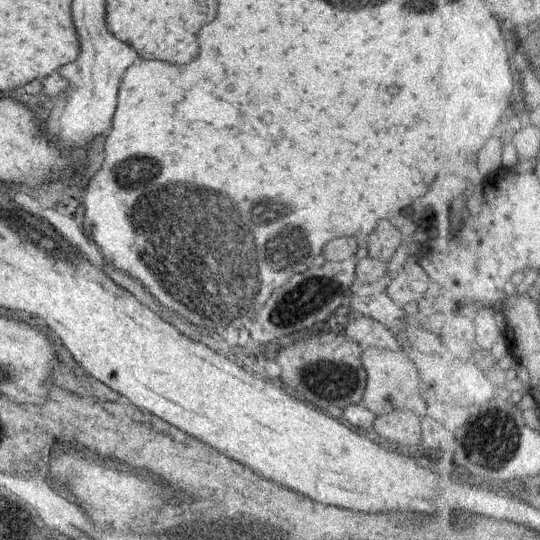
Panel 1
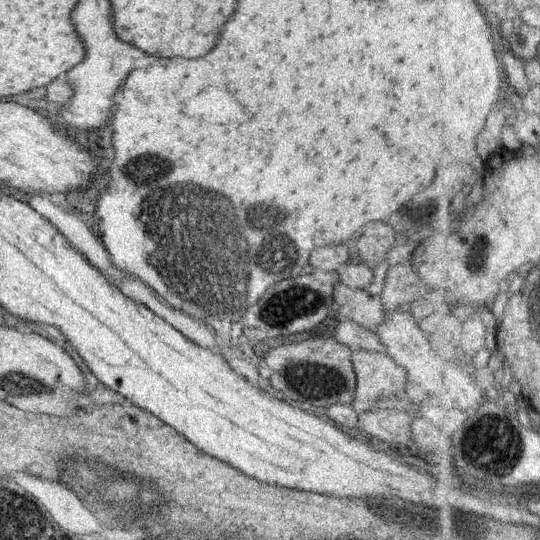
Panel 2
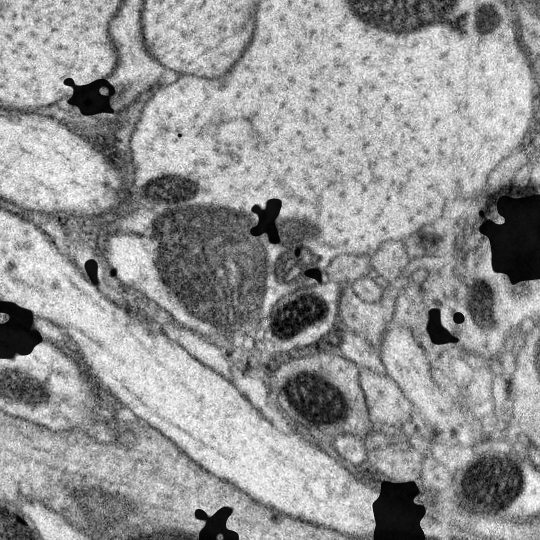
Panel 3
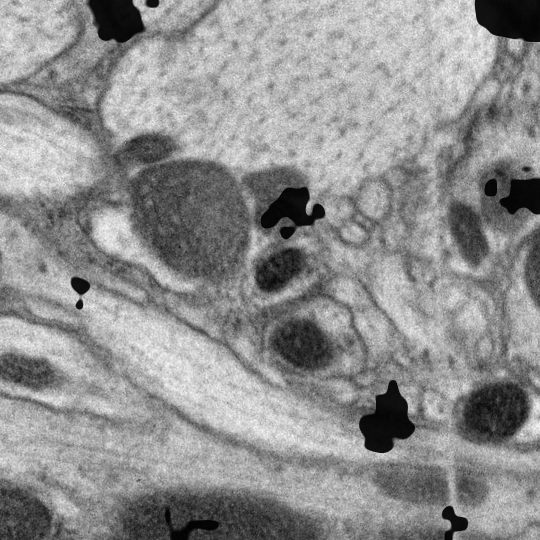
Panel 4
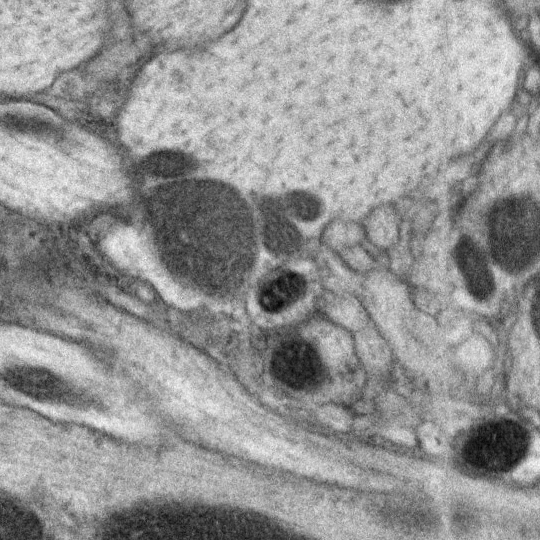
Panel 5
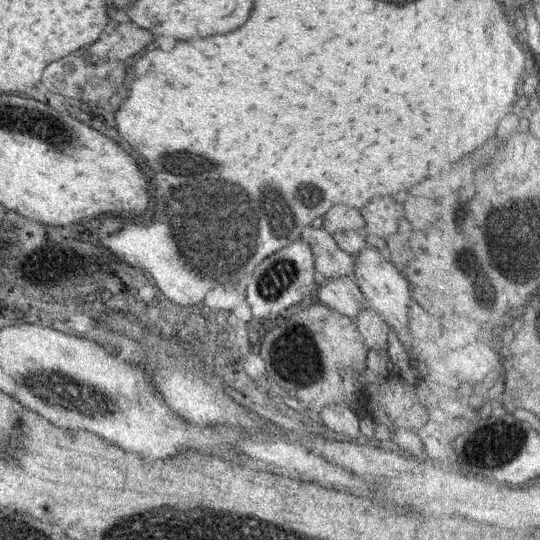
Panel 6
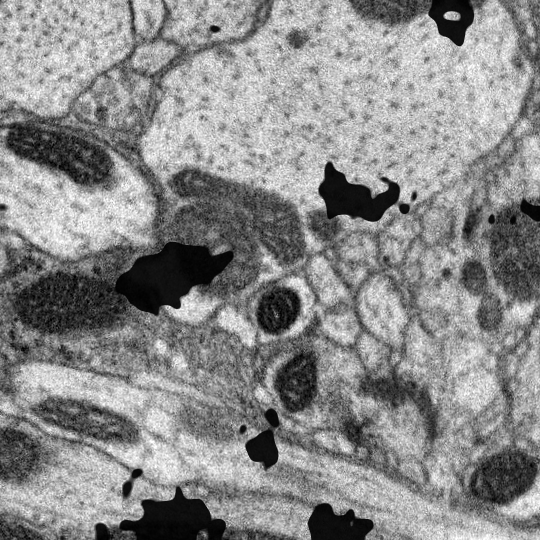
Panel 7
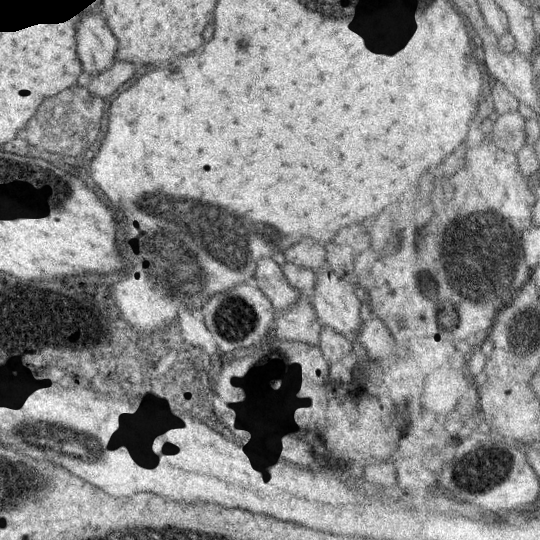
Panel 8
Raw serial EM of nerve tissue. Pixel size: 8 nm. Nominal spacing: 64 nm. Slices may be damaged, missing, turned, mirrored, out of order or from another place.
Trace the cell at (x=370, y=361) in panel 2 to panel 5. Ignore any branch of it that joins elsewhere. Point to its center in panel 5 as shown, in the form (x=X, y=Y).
(x=371, y=348)

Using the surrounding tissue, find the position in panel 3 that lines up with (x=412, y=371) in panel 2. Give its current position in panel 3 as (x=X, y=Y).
(x=422, y=407)

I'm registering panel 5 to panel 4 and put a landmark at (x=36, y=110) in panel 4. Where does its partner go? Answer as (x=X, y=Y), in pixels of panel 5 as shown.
(x=51, y=120)

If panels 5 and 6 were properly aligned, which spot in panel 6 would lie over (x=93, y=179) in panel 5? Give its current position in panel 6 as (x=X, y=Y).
(x=92, y=177)

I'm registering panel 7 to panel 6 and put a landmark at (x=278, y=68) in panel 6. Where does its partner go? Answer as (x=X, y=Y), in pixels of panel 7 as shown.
(x=279, y=87)

